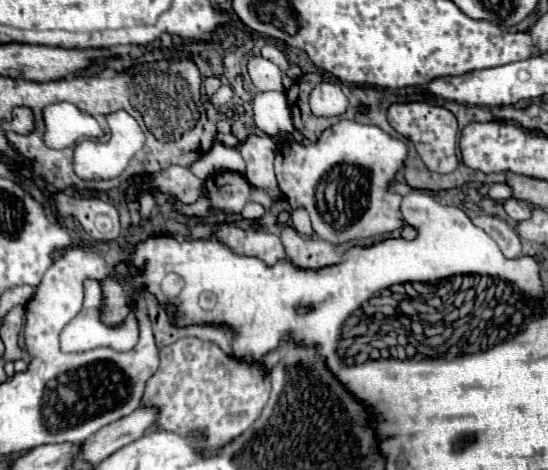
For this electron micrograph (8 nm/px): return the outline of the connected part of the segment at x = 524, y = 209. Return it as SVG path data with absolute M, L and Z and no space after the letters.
M509 199L509 201L505 201L505 211L507 211L507 215L513 219L513 221L525 221L525 219L531 219L531 207L529 207L529 203L525 203L525 201L519 201L519 199Z

